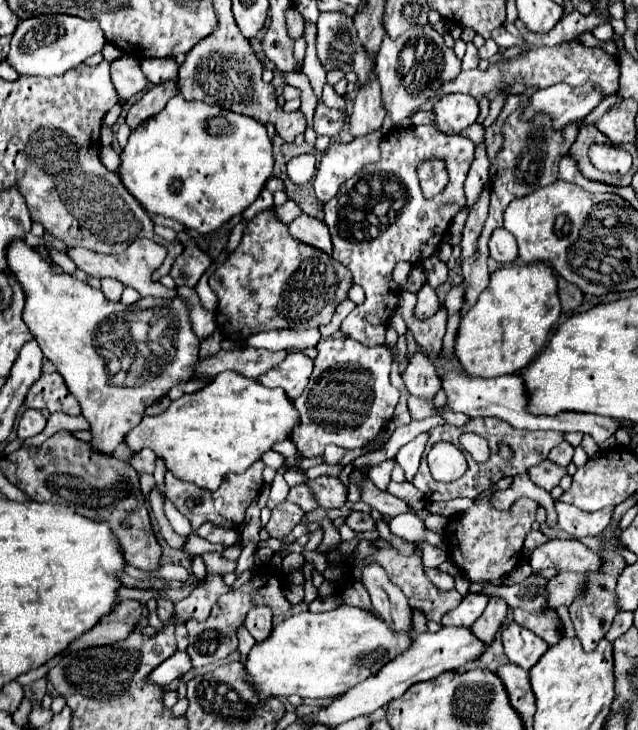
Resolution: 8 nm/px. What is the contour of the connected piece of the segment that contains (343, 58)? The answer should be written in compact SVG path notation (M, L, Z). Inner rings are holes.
M322 12L318 18L316 52L324 70L354 72L358 82L368 78L368 54L358 40L354 22L344 12Z

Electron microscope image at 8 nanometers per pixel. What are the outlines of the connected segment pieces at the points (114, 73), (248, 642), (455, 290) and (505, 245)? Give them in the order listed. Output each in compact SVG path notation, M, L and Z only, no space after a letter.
M128 54L112 62L110 76L118 94L118 104L128 102L134 94L142 92L148 86L148 80L140 70L140 62Z
M244 624L238 628L238 642L240 642L238 650L242 652L242 660L240 660L240 662L244 662L244 660L246 660L246 656L248 656L248 652L250 652L250 648L256 644L256 640L252 638L252 634L248 634L248 632L246 632Z
M462 282L454 284L450 288L450 292L446 294L446 304L448 304L448 314L462 310L462 306L464 306L464 286L462 286Z
M498 228L492 234L488 246L490 246L490 256L500 264L510 264L518 258L516 238L512 234L508 234L504 228Z

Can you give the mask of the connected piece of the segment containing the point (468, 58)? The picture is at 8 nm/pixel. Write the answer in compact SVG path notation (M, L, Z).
M470 42L470 44L468 44L468 50L466 50L464 58L462 58L462 70L474 70L474 68L478 68L478 62L480 62L478 50L476 50L476 46Z

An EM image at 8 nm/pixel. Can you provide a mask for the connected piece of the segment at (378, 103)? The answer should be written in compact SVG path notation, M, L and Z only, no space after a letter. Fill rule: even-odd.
M374 70L370 72L370 78L366 84L360 84L354 98L354 108L350 116L350 132L352 136L364 136L368 132L380 130L382 120L386 116L380 84L376 80Z

